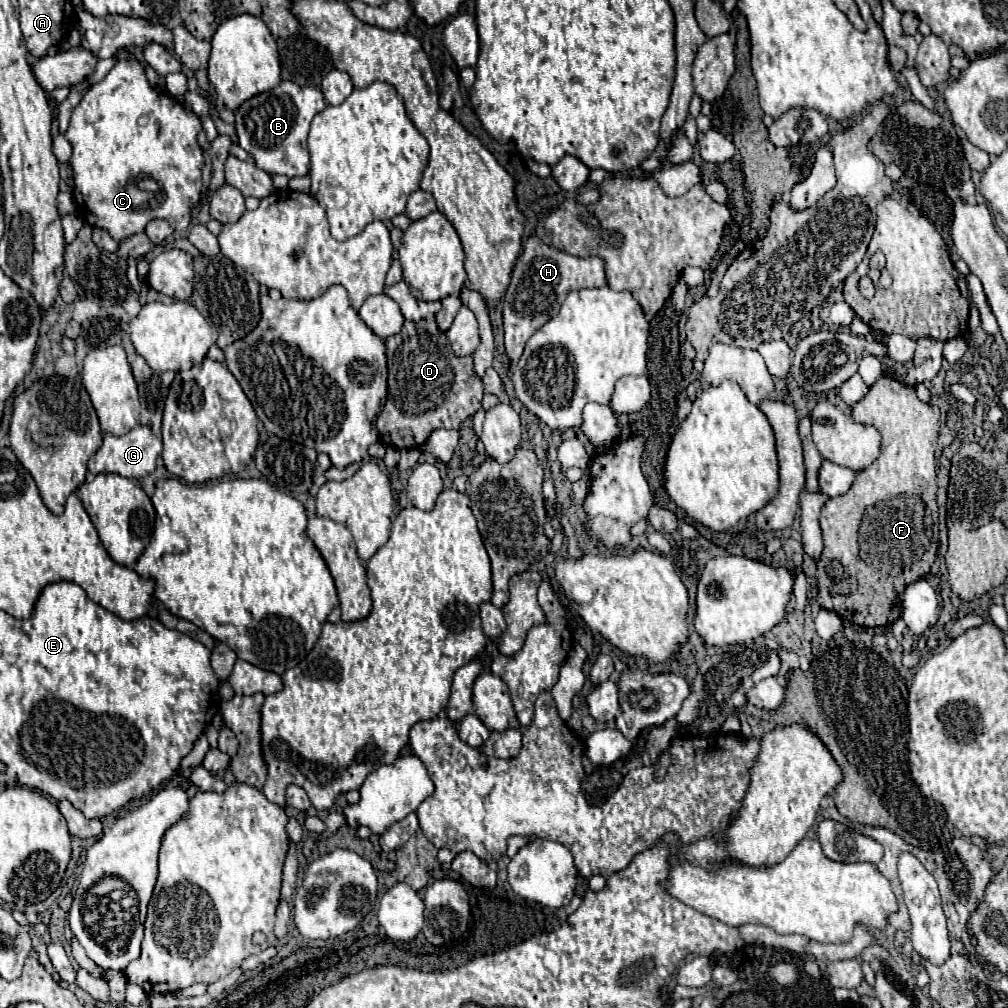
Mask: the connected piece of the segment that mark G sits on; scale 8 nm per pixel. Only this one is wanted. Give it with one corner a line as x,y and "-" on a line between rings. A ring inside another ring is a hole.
138,425
136,429
132,429
130,433
126,433
122,437
116,437
112,433
104,433
104,441
102,441
100,449
88,461
88,471
94,475
116,473
116,475
122,475
128,479
140,479
156,469
156,459
158,459
160,451
162,451
162,441
144,425

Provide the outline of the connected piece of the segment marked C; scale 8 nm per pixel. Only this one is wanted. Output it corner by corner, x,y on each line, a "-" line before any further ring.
118,61
108,71
108,75
102,81
94,83
86,91
82,101
74,107
72,117
70,117
70,125
68,125
66,133
64,133
66,139
74,147
74,153
70,157
70,165
72,165
72,171
74,171
74,187
78,191
78,195
80,195
80,197
76,197
80,217
92,227
106,229
116,241
124,241
124,239
128,239
128,237
132,237
136,233
142,233
152,219
166,219
176,231
186,231
190,227
190,221
192,221
192,215
190,215
192,207
198,203
200,189
202,189
200,171
202,171
202,165
204,165
204,155
202,155
202,149
198,145
198,133
200,131
202,131
202,123
200,123
200,119
194,113
186,113
180,103
172,101
168,95
160,95
154,87
150,87
150,83
146,79
146,73
144,73
144,67
138,61

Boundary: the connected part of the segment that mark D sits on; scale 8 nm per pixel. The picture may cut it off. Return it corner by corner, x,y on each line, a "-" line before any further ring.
422,319
418,323
404,321
400,333
386,339
386,357
388,357
388,395
396,405
386,405
378,415
376,429
380,441
394,445
396,449
422,447
432,431
436,429
458,429
466,419
470,419
482,401
482,381
474,371
472,357
456,357
448,347
448,337
436,325
436,321

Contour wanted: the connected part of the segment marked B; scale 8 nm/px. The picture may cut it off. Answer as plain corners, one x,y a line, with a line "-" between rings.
282,81
278,87
264,91
236,109
236,131
240,147
246,149
256,165
270,175
308,175
310,159
306,137
310,121
326,107
322,91
318,87
300,87
294,81

